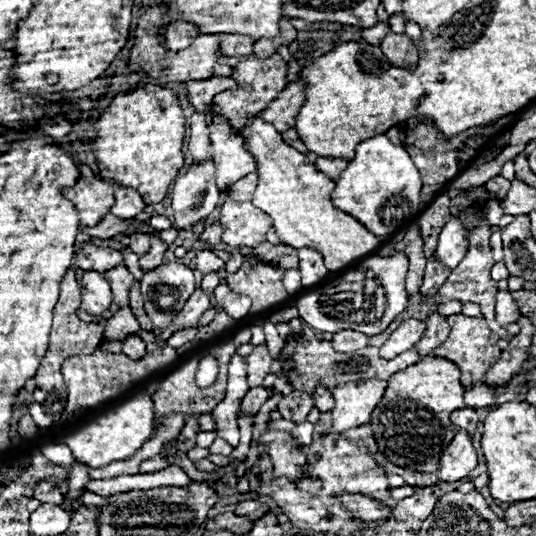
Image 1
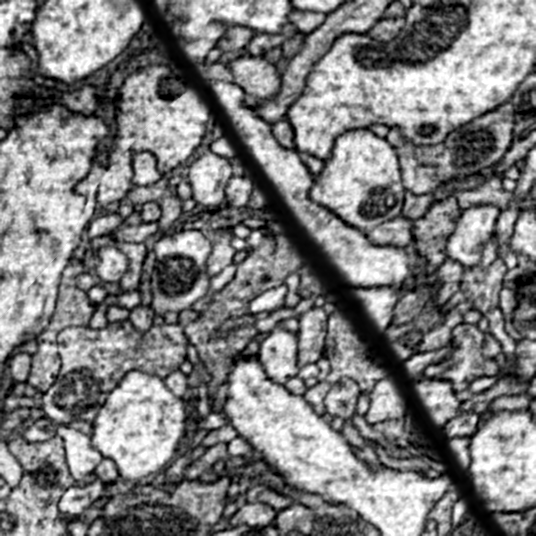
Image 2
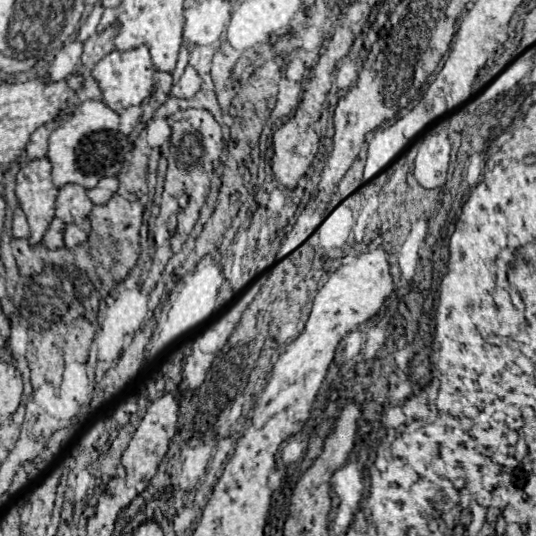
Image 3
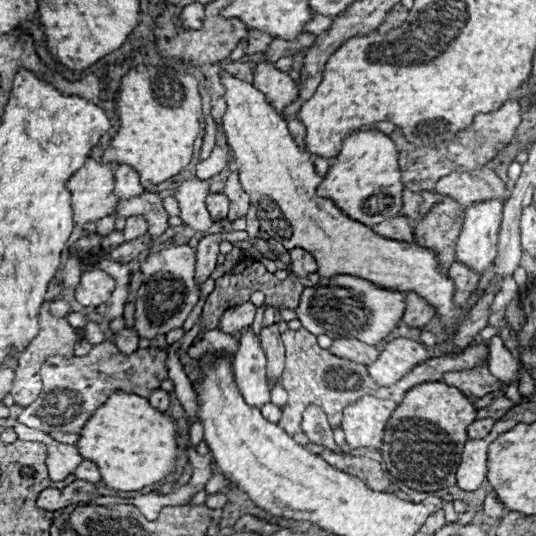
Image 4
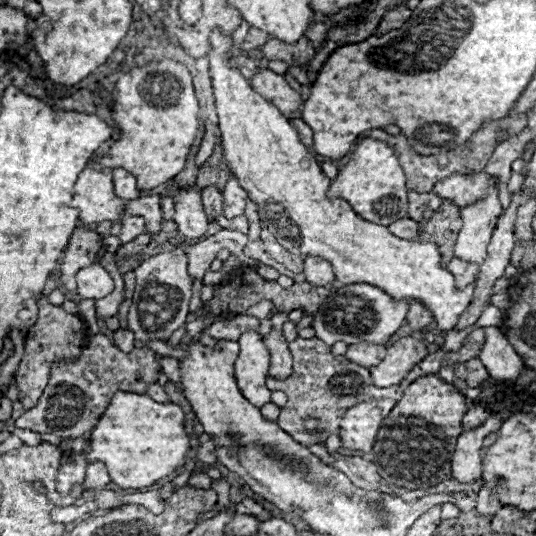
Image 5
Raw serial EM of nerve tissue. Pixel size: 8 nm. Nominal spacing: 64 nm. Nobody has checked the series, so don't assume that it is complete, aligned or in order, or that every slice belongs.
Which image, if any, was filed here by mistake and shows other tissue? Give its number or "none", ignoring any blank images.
3

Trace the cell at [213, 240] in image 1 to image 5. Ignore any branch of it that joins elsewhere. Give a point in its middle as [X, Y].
[212, 199]

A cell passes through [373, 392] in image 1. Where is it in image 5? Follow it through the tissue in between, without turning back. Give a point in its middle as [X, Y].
[360, 425]

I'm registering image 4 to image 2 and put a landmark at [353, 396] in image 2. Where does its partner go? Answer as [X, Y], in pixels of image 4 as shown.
[323, 421]

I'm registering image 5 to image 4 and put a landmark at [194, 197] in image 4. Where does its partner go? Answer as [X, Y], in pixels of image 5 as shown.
[187, 199]

